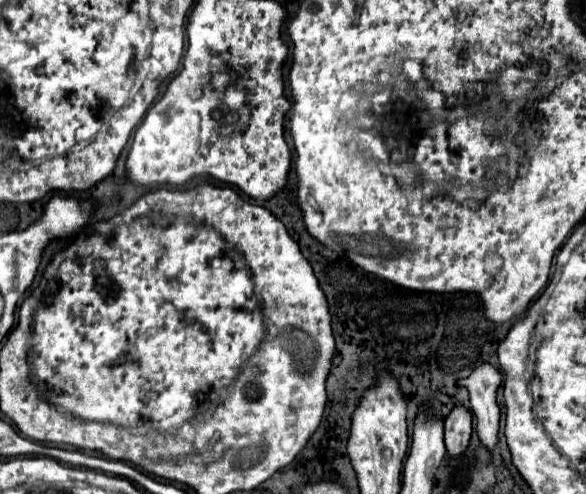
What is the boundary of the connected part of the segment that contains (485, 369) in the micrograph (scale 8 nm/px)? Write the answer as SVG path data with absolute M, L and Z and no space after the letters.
M483 363L463 381L471 395L471 409L477 417L477 437L489 453L493 453L499 441L499 407L495 393L501 385L501 379L503 375L495 367Z

